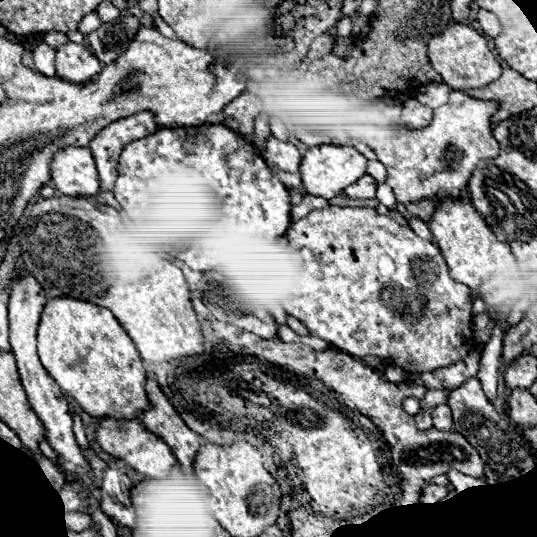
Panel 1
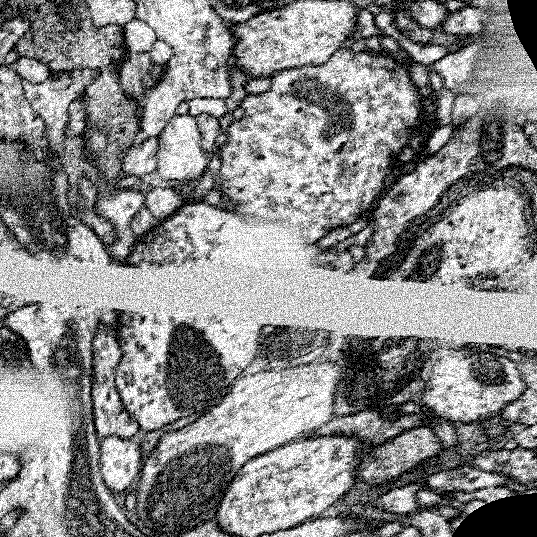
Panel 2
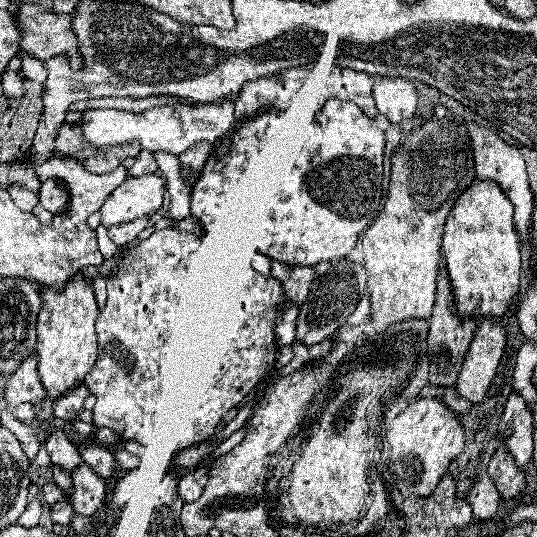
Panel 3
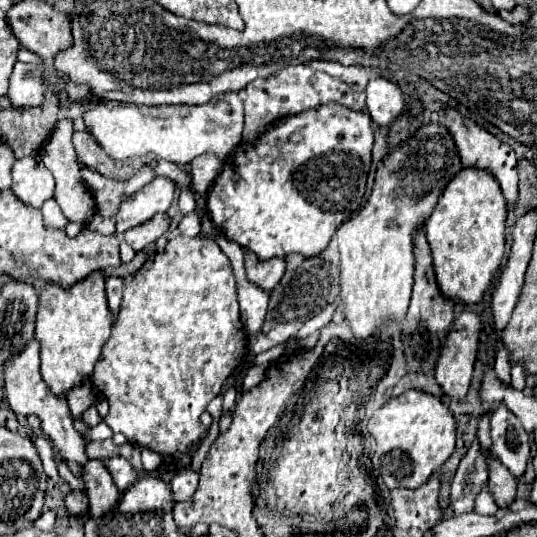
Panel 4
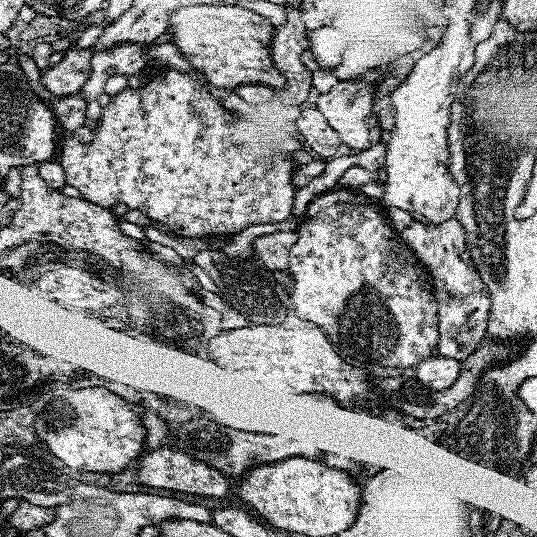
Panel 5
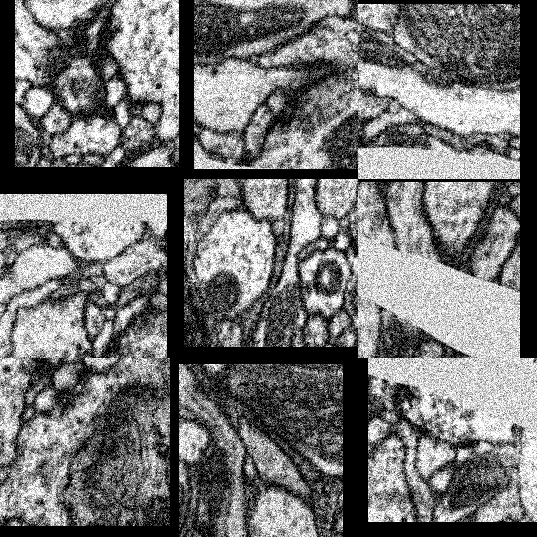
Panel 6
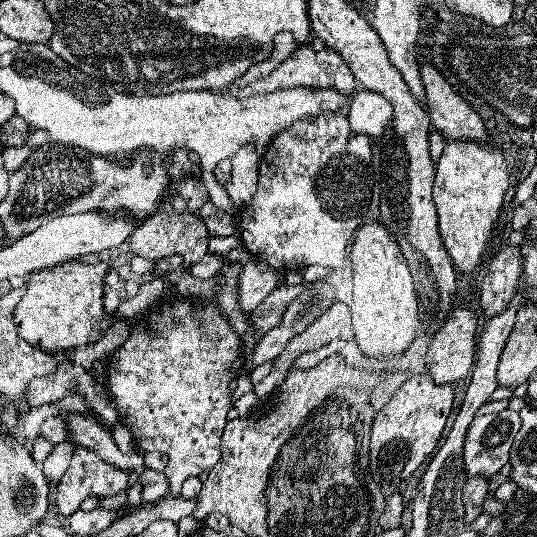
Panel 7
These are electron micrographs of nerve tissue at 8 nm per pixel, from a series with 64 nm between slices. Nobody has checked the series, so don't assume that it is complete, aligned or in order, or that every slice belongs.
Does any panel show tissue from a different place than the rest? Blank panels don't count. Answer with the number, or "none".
none

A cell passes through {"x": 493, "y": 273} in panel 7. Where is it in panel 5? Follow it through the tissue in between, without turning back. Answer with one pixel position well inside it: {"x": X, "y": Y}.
{"x": 233, "y": 522}

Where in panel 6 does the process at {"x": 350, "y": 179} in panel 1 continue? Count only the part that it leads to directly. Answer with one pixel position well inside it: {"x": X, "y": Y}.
{"x": 97, "y": 239}

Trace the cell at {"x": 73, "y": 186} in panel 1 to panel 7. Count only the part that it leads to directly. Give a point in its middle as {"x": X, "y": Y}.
{"x": 370, "y": 112}

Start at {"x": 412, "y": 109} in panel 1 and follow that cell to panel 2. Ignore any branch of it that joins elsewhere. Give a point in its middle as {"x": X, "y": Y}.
{"x": 159, "y": 54}

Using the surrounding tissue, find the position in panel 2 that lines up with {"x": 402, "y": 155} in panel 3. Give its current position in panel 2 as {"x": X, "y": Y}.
{"x": 169, "y": 448}

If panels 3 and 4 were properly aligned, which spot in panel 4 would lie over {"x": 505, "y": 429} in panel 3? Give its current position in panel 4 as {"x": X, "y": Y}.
{"x": 495, "y": 426}

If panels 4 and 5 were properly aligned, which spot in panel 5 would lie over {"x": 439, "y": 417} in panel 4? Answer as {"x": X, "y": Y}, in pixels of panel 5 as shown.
{"x": 112, "y": 456}

